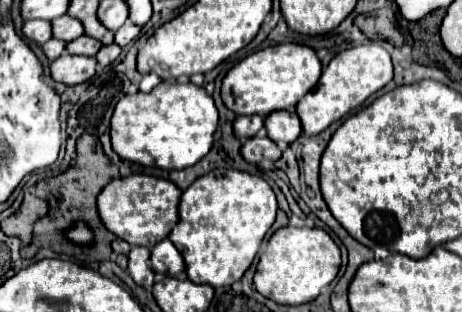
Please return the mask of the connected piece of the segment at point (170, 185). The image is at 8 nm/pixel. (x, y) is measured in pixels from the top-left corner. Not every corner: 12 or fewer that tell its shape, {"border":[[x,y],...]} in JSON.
{"border":[[130,174],[98,196],[104,226],[152,248],[178,224],[180,188]]}

